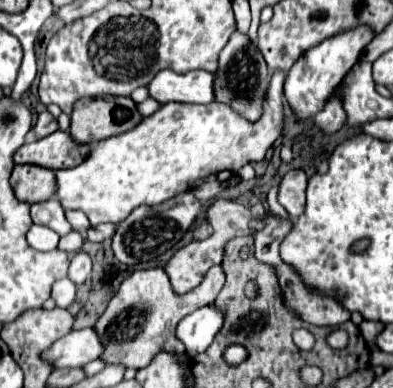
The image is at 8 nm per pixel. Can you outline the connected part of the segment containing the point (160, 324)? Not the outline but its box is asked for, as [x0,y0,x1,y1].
[96,266,224,368]

